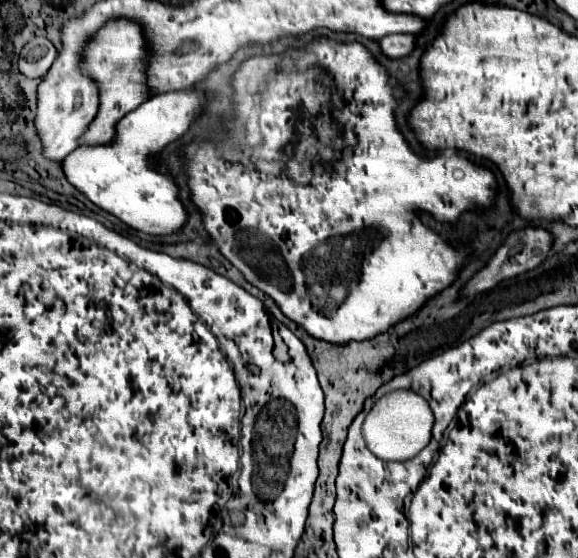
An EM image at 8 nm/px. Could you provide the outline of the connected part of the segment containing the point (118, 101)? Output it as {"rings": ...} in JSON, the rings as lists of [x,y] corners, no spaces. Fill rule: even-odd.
{"rings":[[[119,19],[105,25],[87,45],[81,61],[81,69],[99,83],[99,117],[91,123],[91,129],[83,135],[85,143],[107,143],[115,135],[115,123],[127,115],[129,111],[137,109],[143,101],[147,101],[147,87],[145,87],[145,37],[141,27],[133,21]]]}

